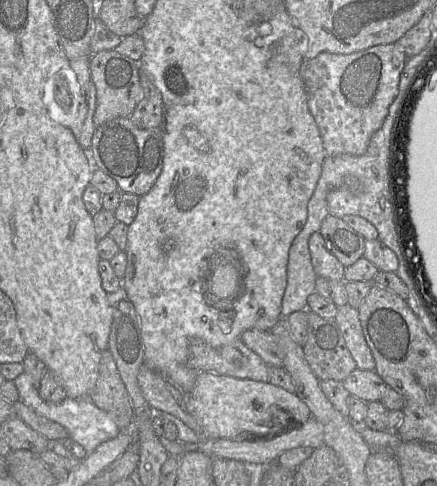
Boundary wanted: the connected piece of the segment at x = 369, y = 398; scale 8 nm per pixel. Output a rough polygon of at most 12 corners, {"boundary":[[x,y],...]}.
{"boundary":[[358,368],[342,384],[365,403],[381,401],[387,387],[374,370]]}

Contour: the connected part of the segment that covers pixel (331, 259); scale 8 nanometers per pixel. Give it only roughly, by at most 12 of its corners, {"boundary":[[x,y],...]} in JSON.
{"boundary":[[320,232],[309,239],[317,277],[344,281],[345,267],[325,247]]}

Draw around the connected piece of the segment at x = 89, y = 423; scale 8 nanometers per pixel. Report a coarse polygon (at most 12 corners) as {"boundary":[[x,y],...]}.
{"boundary":[[26,372],[18,401],[64,427],[87,454],[120,430],[88,397],[51,404]]}

